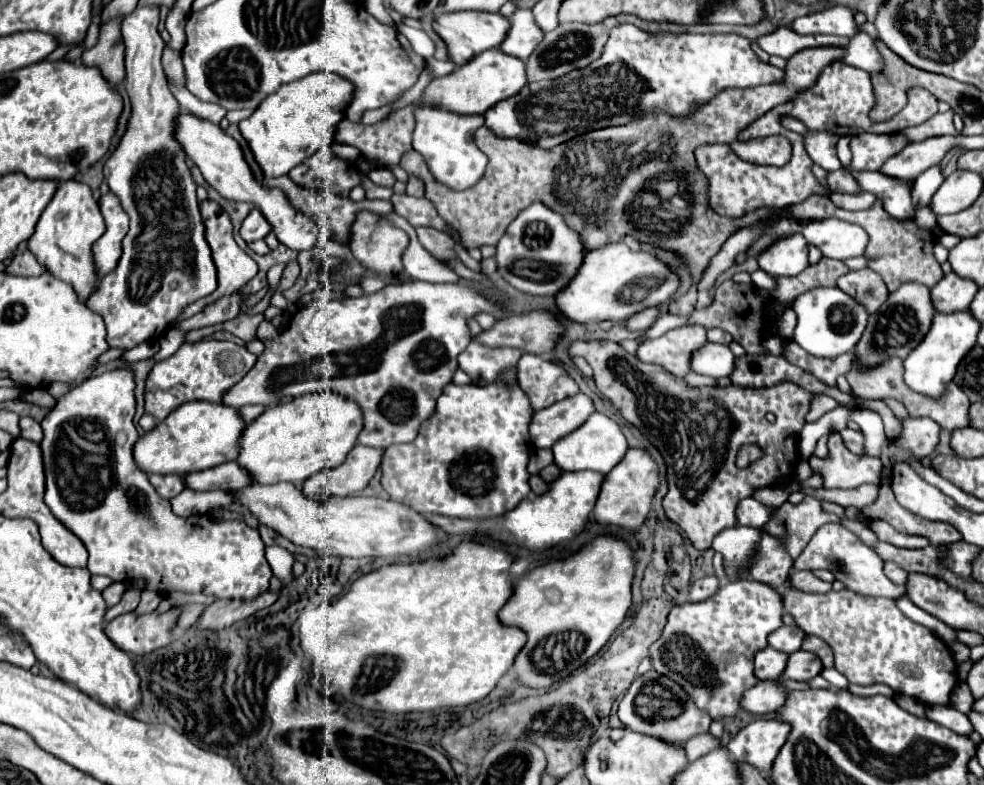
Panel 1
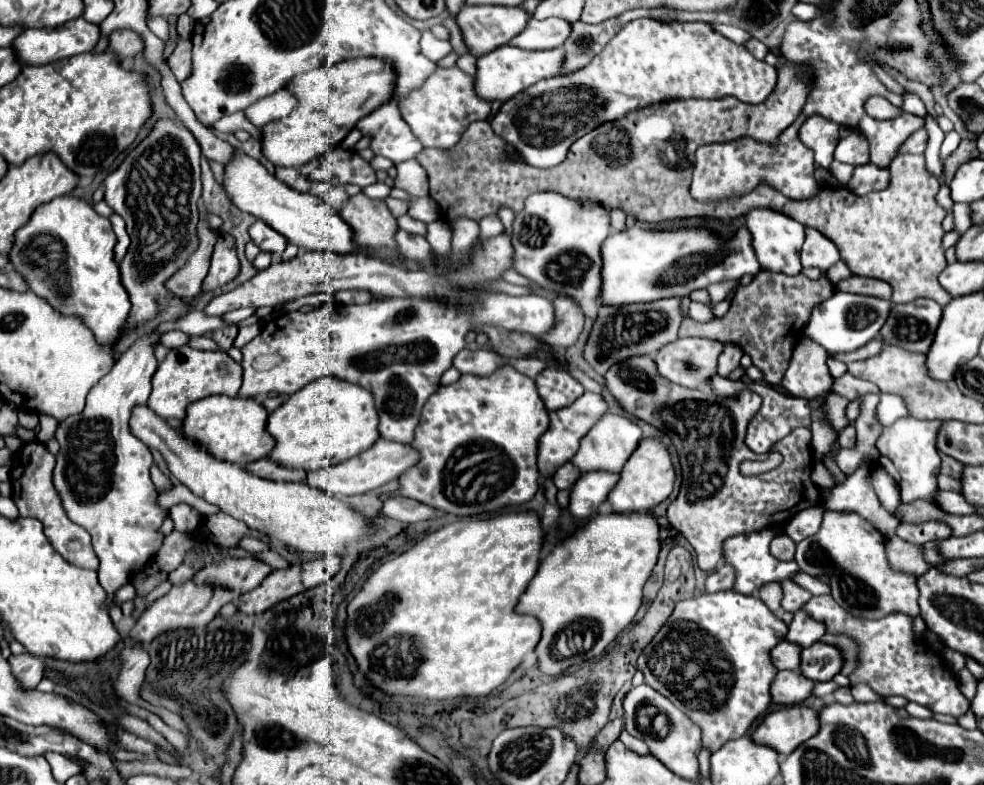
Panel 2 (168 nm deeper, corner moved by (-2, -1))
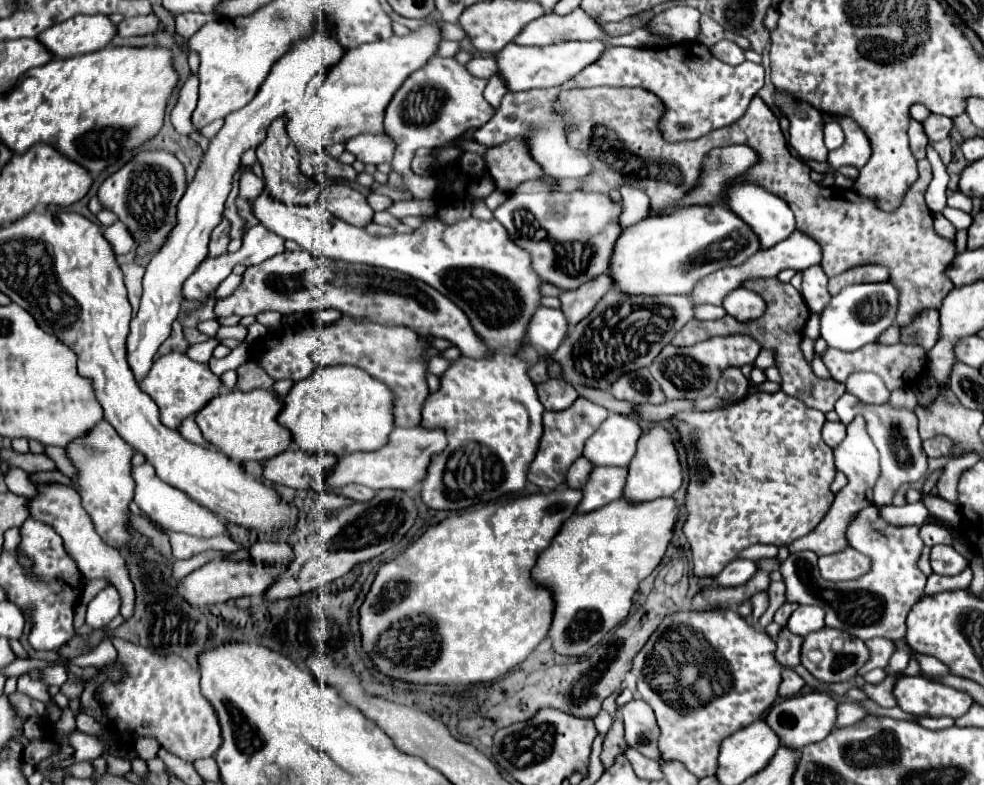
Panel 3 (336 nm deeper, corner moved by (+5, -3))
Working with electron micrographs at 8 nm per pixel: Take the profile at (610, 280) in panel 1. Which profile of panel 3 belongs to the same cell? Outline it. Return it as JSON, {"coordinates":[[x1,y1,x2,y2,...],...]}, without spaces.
{"coordinates":[[706,205,706,207,684,207,674,209,672,213,652,215,642,219,640,223,624,229,620,239,616,241,616,251,612,253,610,273,614,279,614,289,632,295,688,295,696,281,704,275,714,273,722,267,742,265,748,257,752,257,760,249,760,241,756,233,736,215,732,209,722,205]]}

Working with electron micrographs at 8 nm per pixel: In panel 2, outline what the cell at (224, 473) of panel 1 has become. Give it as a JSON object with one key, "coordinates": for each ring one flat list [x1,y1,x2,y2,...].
{"coordinates":[[257,459,253,463,245,465,245,471,249,471,251,475,269,479,269,481,303,481,305,473,303,471,295,471,295,469,285,469,281,465,275,465,271,459]]}

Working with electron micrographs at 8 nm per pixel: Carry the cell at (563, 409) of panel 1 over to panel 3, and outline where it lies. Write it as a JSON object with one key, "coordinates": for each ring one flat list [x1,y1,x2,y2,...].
{"coordinates":[[578,397,576,403,560,413,546,411,544,413,544,433,540,437,540,447,534,461,528,467,528,481,540,489,558,489,566,483,566,473,570,465,582,455,586,439,600,427,600,423,608,417,608,411,586,397]]}

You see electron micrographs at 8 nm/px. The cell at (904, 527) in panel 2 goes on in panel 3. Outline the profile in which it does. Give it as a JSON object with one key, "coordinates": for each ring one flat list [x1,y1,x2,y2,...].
{"coordinates":[[924,523,920,529,920,537,926,543,926,547,934,547,934,545,950,545,952,543,952,535,948,529,940,527,940,525,928,525]]}

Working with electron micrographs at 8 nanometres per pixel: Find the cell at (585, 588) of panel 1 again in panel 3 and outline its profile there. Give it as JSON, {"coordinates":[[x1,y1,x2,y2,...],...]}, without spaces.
{"coordinates":[[624,497,612,501,604,509,596,509,592,513,576,513,572,515,560,529,560,533,552,539,550,547,542,551,538,563,534,567,534,579,554,593,556,611,550,627,552,647,560,655,582,655,590,647,594,647,612,627,628,617,632,597,638,589,638,583,646,579,662,561,668,543,672,541,674,525,678,521,680,509,674,497,662,497,644,503,632,503]]}

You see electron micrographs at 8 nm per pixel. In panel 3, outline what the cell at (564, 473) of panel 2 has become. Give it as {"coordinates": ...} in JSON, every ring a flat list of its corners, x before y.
{"coordinates":[[580,457,572,463,572,469,568,471,568,487,582,489,588,481,588,475,592,471,592,463,586,457]]}

